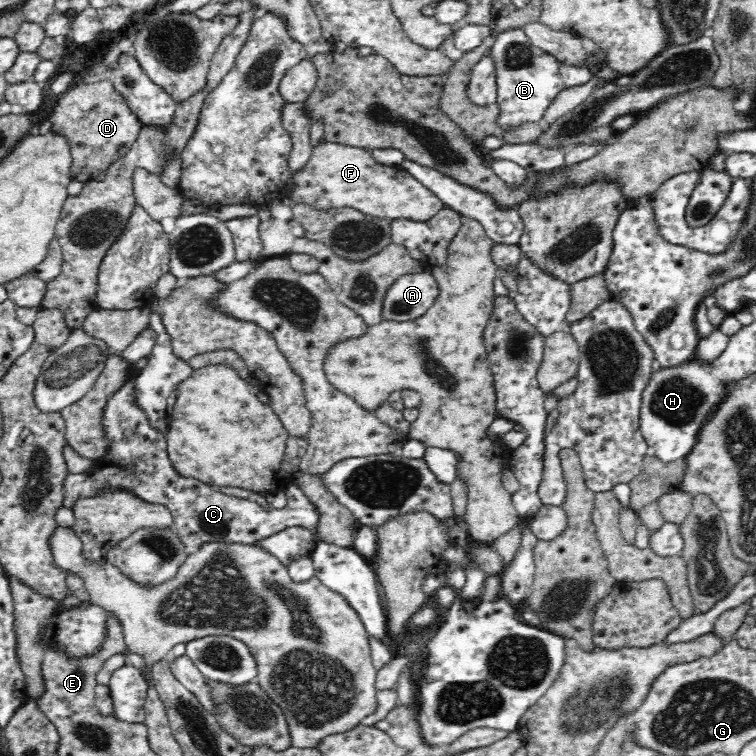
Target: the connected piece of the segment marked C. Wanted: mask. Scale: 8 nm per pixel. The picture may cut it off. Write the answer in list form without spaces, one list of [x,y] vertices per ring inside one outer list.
[[[126,378],[106,400],[99,418],[106,443],[101,457],[91,461],[91,465],[81,473],[72,473],[64,482],[64,506],[73,508],[82,498],[94,498],[104,490],[125,490],[144,502],[158,504],[170,509],[177,537],[188,555],[200,550],[200,546],[210,542],[224,544],[253,544],[281,530],[300,526],[312,530],[314,541],[320,542],[315,534],[317,512],[307,502],[300,487],[290,482],[283,491],[287,501],[283,507],[268,508],[250,501],[221,493],[214,486],[190,475],[182,475],[172,465],[167,449],[165,434],[150,423],[148,415],[136,399],[134,378]]]

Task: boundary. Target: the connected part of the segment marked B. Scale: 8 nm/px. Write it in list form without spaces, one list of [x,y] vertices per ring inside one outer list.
[[[510,29],[496,34],[491,45],[492,55],[494,55],[494,65],[496,65],[497,100],[500,105],[500,125],[511,127],[524,121],[541,122],[544,111],[552,104],[552,101],[559,93],[562,93],[572,86],[582,86],[593,77],[592,66],[598,66],[600,62],[606,61],[606,51],[600,47],[596,52],[585,54],[585,59],[581,63],[566,63],[558,59],[556,55],[548,53],[538,46],[534,46],[530,38],[524,33],[523,29]]]

